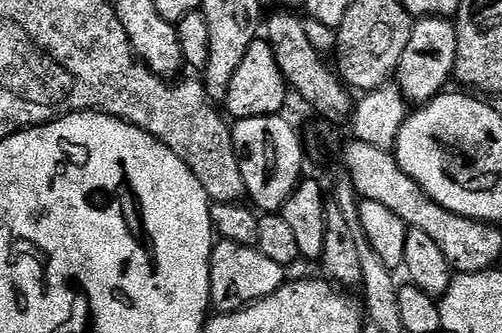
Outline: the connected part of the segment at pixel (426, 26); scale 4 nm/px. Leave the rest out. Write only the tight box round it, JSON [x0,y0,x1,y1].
[395,16,458,104]

